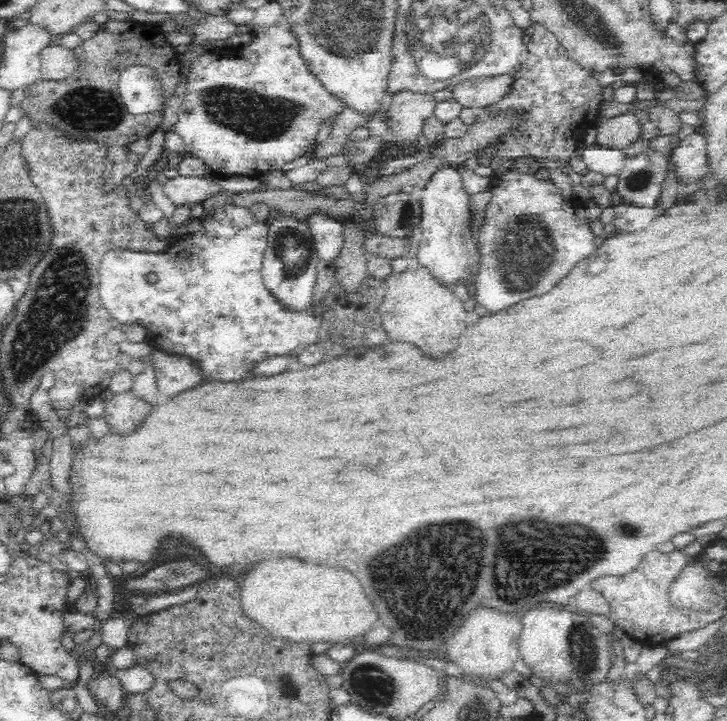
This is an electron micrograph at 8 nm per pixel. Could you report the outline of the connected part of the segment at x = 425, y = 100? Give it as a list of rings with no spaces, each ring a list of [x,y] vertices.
[[[400,90],[392,96],[387,128],[396,145],[408,148],[422,134],[424,120],[433,115],[437,106],[433,94],[420,94],[411,90]]]

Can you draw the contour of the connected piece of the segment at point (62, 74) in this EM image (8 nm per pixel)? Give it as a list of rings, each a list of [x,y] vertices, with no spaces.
[[[56,42],[40,52],[40,76],[47,81],[64,80],[72,76],[78,66],[73,50]]]

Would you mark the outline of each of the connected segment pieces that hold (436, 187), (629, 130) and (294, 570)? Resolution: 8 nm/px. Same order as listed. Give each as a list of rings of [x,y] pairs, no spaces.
[[[444,164],[432,174],[419,194],[421,221],[417,226],[417,256],[413,263],[428,267],[432,276],[446,282],[445,285],[450,287],[454,287],[459,279],[464,279],[465,282],[471,273],[474,282],[479,264],[477,241],[471,232],[471,195],[464,189],[460,170]]]
[[[620,114],[615,118],[600,119],[595,125],[597,137],[595,142],[602,146],[610,146],[624,150],[639,140],[642,134],[642,123],[634,114]]]
[[[278,558],[272,562],[256,564],[256,568],[246,576],[241,586],[243,611],[266,631],[290,641],[338,642],[362,636],[376,625],[378,613],[366,598],[358,578],[346,570],[336,570],[332,566],[314,566],[308,562],[298,562],[294,558]]]

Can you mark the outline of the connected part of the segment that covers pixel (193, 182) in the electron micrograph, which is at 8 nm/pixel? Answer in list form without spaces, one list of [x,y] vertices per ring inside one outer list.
[[[176,176],[162,184],[162,190],[179,206],[192,206],[216,195],[221,188],[213,180],[195,176]]]

